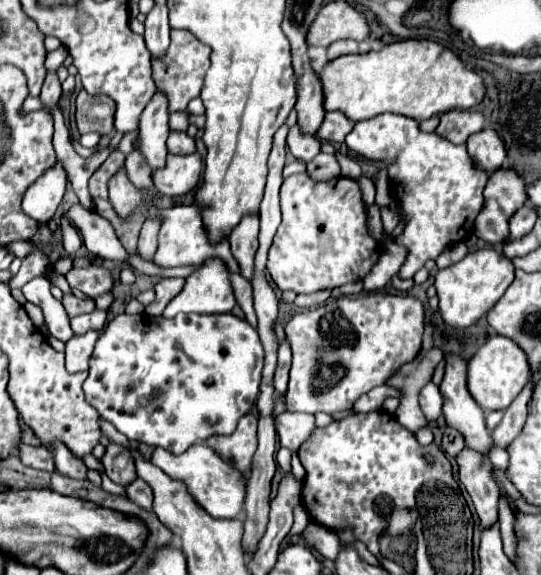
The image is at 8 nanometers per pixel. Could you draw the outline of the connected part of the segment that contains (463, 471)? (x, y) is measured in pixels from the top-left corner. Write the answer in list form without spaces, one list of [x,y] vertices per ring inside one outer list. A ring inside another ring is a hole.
[[[463,450],[457,458],[459,480],[467,488],[481,518],[481,530],[499,520],[499,490],[493,480],[493,466],[475,450]]]

